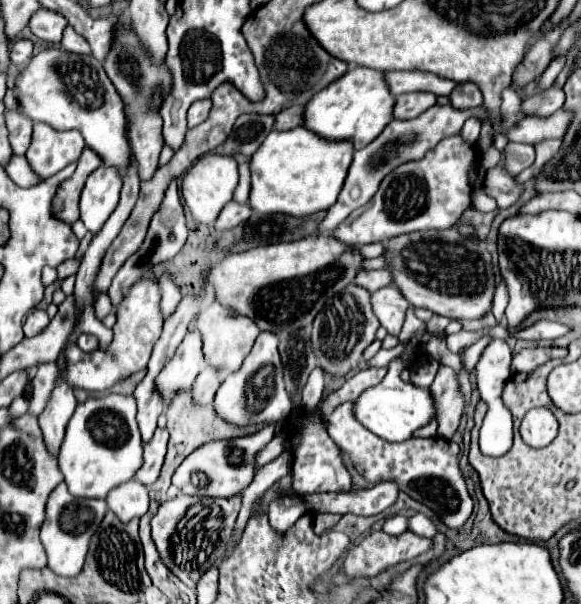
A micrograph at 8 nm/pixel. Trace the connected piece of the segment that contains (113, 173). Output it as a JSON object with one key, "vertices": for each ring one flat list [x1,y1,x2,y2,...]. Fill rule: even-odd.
{"vertices":[[99,166,95,172,85,182,85,188,81,192,81,202,79,202,79,212,81,212,81,222,85,228,95,234,111,212,115,210,119,202,119,190,121,190,121,174,117,168,105,168]]}

